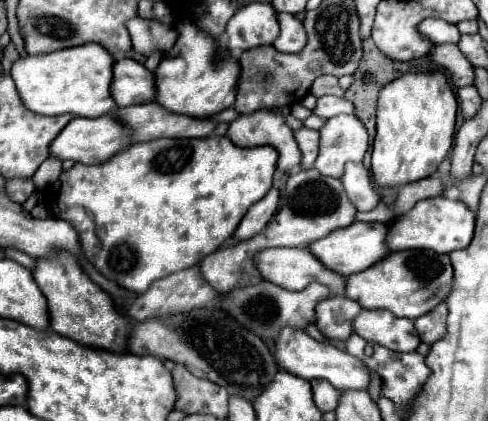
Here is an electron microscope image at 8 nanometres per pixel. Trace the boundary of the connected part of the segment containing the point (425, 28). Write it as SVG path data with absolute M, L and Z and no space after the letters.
M426 18L426 20L422 20L420 26L418 26L418 32L422 36L426 36L434 44L444 44L444 42L456 44L458 36L460 36L460 32L458 32L458 28L454 24L444 22L440 18Z

